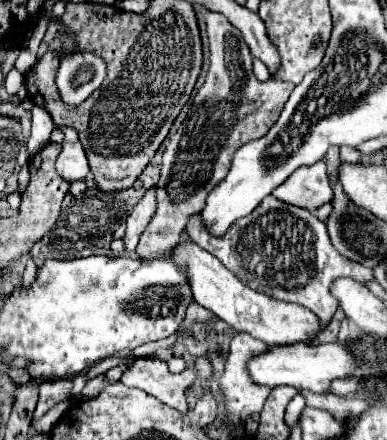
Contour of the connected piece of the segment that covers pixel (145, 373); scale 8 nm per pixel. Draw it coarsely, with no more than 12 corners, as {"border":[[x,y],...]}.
{"border":[[135,360],[121,382],[187,412],[185,388],[207,378],[211,364],[169,372],[163,360]]}

